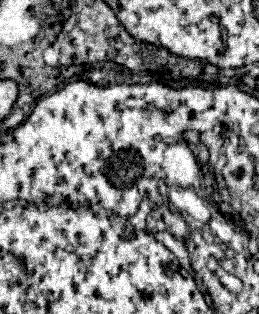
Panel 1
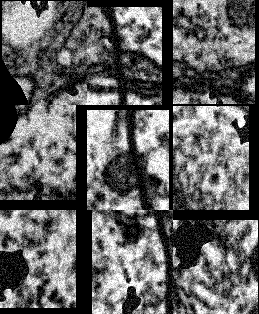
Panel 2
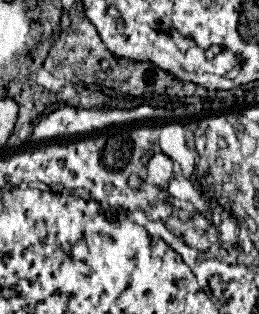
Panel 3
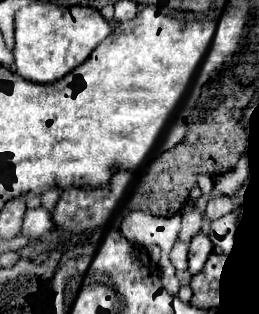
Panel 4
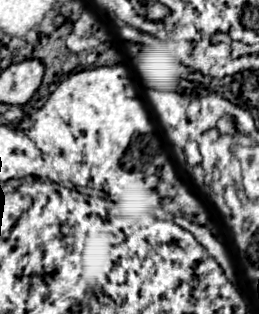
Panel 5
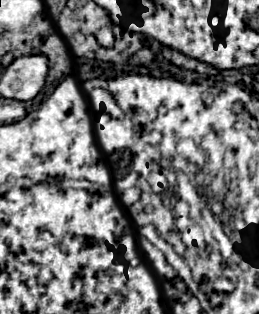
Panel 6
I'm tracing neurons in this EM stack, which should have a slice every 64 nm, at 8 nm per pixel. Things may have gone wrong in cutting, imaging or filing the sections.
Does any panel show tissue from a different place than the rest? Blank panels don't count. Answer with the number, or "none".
4

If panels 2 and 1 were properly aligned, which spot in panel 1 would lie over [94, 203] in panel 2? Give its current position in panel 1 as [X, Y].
[99, 195]

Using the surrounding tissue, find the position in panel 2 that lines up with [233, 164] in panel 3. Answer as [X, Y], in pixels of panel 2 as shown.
[221, 176]

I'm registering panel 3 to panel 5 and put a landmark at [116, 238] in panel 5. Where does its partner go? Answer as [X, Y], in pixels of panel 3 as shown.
[98, 243]

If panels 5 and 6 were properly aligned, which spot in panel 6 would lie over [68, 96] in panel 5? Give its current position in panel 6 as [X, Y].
[69, 97]

